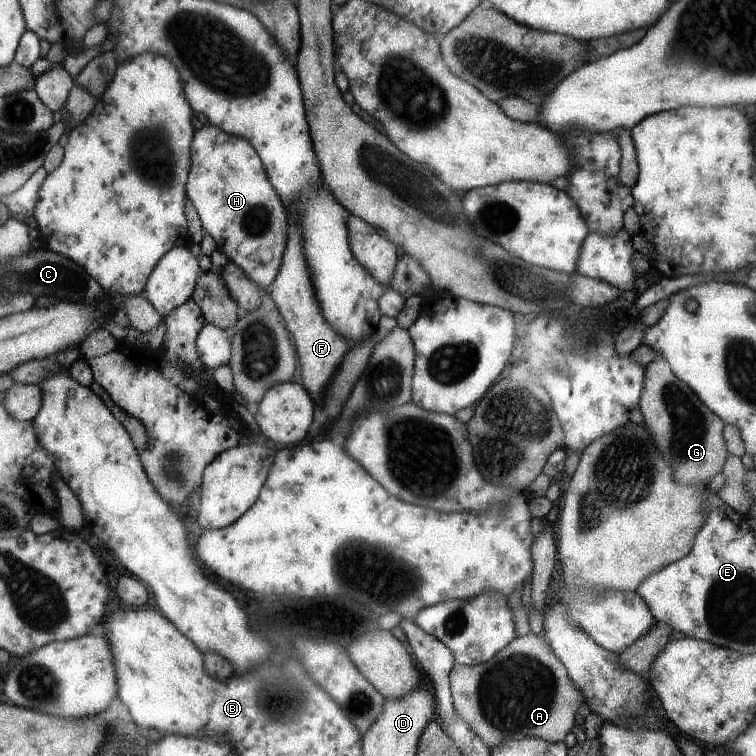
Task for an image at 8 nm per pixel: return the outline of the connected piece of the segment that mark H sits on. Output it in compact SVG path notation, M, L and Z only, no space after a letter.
M200 125L192 146L192 170L189 174L188 190L190 202L194 204L202 221L202 228L216 242L216 248L228 256L229 260L245 270L262 288L270 291L270 286L281 270L285 248L289 242L288 218L268 182L264 166L256 150L242 137L236 138L217 126Z

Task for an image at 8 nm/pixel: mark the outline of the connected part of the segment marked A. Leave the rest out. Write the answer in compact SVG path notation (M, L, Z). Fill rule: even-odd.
M535 632L514 639L493 659L484 664L474 666L456 664L450 671L449 679L452 685L455 712L462 716L462 720L474 730L474 734L488 746L490 751L501 748L502 744L510 740L518 740L526 736L540 738L552 744L562 742L569 732L577 731L574 724L576 713L585 712L585 693L578 688L577 684L574 684L561 657L542 638L538 638Z

